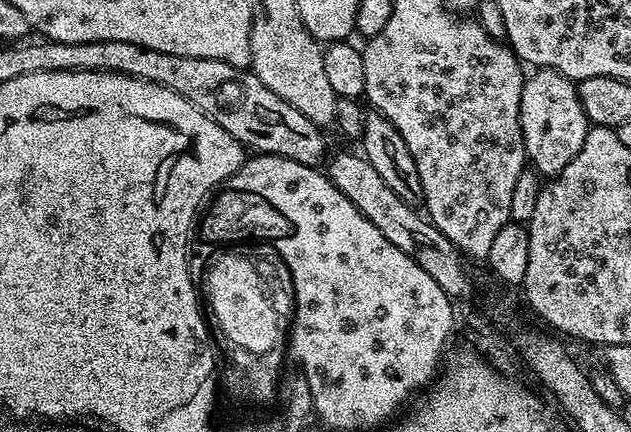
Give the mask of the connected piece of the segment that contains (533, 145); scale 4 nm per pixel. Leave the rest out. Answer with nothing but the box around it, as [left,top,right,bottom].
[521,69,591,177]

